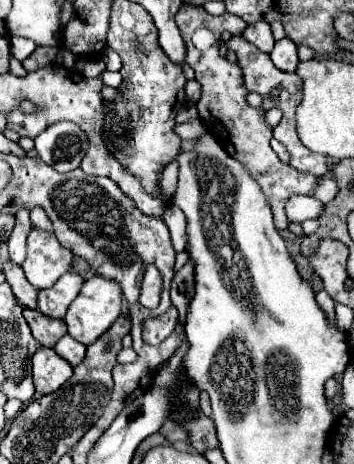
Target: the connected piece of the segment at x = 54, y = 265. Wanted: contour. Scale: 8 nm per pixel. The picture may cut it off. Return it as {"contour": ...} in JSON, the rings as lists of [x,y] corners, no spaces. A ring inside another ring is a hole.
{"contour":[[[32,229],[28,235],[28,253],[22,263],[26,279],[36,289],[52,287],[72,265],[74,253],[62,247],[54,233]]]}

